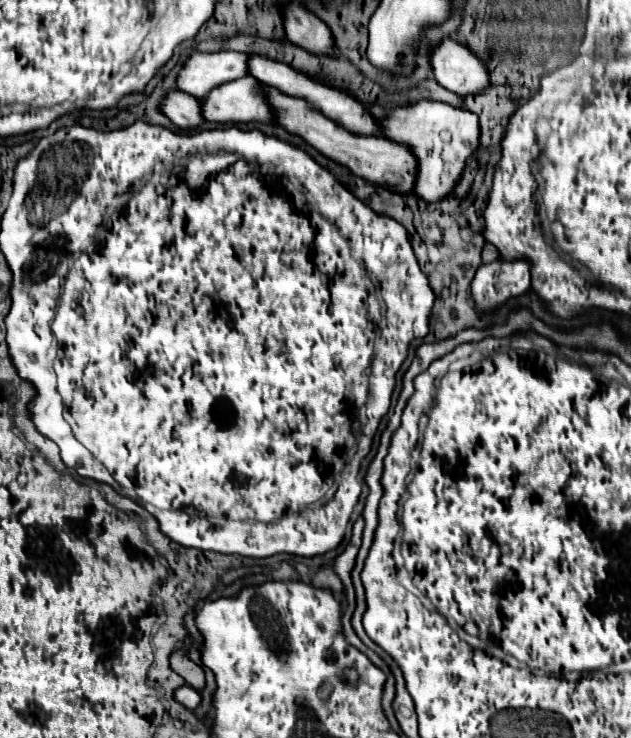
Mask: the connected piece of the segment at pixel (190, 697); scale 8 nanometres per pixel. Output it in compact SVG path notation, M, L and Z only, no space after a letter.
M182 686L182 688L178 688L176 690L176 700L180 702L180 704L184 704L186 708L190 708L190 710L194 710L194 708L198 708L200 706L200 702L202 702L202 696L200 696L200 692L196 690L196 688L192 688L192 686Z

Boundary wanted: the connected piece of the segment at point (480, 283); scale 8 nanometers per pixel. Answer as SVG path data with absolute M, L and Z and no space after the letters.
M494 260L482 264L472 280L476 308L492 310L510 296L520 296L530 290L532 264L528 260Z

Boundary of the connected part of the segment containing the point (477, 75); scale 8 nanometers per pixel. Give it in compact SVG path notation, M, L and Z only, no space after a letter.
M444 38L432 54L432 68L438 84L468 96L482 92L490 86L490 70L464 42Z

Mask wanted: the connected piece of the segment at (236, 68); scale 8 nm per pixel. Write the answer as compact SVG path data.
M234 50L214 54L194 52L182 68L182 72L178 74L178 90L206 98L212 92L212 88L246 76L248 58L250 54Z

